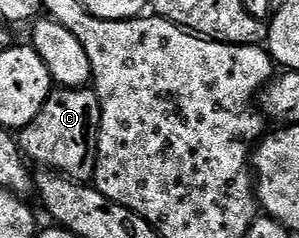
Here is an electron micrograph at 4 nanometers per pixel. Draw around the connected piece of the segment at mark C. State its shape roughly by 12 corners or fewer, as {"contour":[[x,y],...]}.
{"contour":[[54,88],[17,135],[35,167],[86,184],[101,119],[93,89]]}

